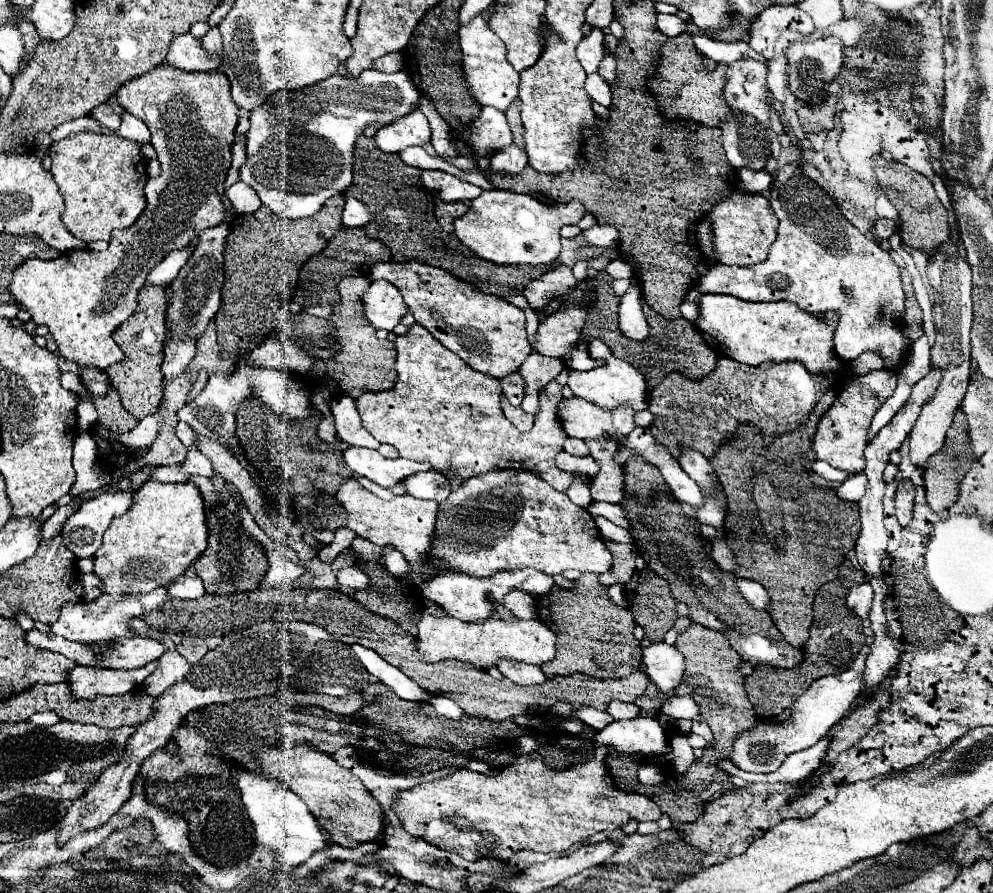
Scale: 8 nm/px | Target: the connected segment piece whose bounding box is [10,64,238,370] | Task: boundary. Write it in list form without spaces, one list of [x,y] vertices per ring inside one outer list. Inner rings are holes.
[[[160,64],[150,72],[124,82],[118,92],[118,104],[140,118],[152,134],[152,144],[162,162],[162,174],[150,178],[144,186],[146,210],[126,230],[112,232],[110,246],[104,252],[94,250],[70,250],[56,260],[26,260],[14,270],[10,292],[32,314],[36,324],[46,324],[58,344],[58,354],[76,364],[94,366],[106,370],[108,366],[124,358],[118,344],[112,340],[112,332],[128,320],[136,308],[138,290],[144,284],[146,274],[168,256],[172,250],[184,248],[204,228],[224,222],[224,182],[232,160],[232,142],[238,126],[238,106],[230,96],[230,82],[222,72],[184,72],[168,64]]]

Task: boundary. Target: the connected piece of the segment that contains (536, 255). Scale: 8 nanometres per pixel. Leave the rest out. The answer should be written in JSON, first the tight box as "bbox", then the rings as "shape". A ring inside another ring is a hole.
{"bbox":[454,190,586,264],"shape":[[[484,190],[470,202],[470,210],[454,220],[456,236],[480,258],[496,264],[550,264],[560,254],[560,228],[578,224],[586,214],[584,208],[520,208],[512,206],[510,190]]]}

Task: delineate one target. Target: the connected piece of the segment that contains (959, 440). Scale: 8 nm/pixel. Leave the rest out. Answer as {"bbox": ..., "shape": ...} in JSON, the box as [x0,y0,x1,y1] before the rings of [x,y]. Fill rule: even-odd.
{"bbox":[924,412,972,512],"shape":[[[956,412],[954,422],[952,422],[952,426],[946,434],[944,448],[940,452],[936,452],[934,456],[930,456],[928,458],[928,468],[924,468],[926,500],[928,500],[928,506],[934,512],[942,512],[942,510],[950,508],[956,502],[958,482],[970,470],[970,464],[972,464],[972,444],[968,440],[968,432],[966,432],[966,416],[964,416],[964,412]]]}

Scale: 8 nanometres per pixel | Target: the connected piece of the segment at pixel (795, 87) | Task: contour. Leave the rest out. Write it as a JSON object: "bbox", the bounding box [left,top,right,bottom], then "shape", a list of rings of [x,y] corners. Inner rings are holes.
{"bbox":[786,38,842,104],"shape":[[[822,38],[814,42],[796,42],[786,50],[788,56],[788,80],[794,96],[808,104],[818,104],[828,96],[830,82],[842,68],[842,42],[838,38]]]}

